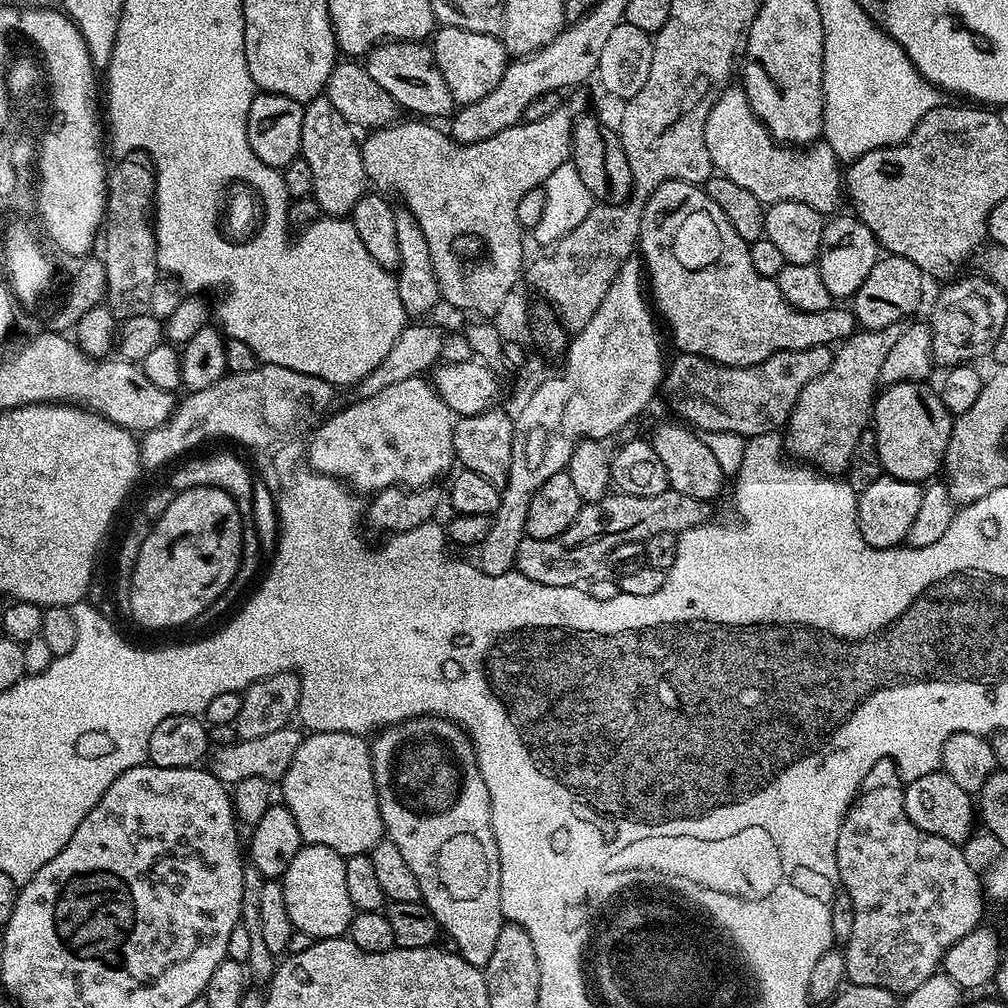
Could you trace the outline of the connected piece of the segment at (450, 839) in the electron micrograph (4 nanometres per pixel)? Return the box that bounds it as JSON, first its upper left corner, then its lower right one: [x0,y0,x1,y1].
[371,714,504,969]

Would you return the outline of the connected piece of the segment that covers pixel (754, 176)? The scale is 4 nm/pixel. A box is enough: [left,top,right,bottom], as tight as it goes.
[704,87,842,214]

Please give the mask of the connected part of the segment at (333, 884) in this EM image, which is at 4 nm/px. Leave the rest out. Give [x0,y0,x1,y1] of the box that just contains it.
[282,844,354,940]

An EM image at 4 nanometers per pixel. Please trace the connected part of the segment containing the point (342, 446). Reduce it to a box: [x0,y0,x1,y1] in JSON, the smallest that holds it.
[307,376,454,494]

